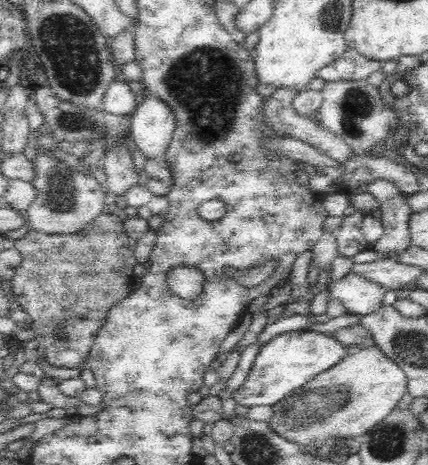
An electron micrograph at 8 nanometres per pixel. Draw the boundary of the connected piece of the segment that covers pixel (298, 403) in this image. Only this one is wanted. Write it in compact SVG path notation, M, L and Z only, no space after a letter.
M376 342L361 345L352 349L340 362L336 362L332 368L316 374L310 382L298 388L284 401L281 401L274 417L268 424L288 440L292 440L302 447L312 444L316 448L321 447L321 442L333 442L337 439L356 438L375 427L384 417L388 416L394 408L399 406L399 401L408 393L408 376L403 366L395 358L391 358Z

